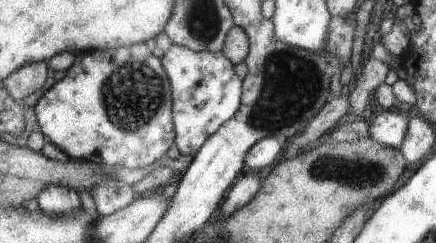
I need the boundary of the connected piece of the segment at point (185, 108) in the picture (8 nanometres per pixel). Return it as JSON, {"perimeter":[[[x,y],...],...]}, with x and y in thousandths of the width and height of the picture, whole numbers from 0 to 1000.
{"perimeter":[[[397,181],[388,206],[367,218],[369,239],[381,263],[383,300],[390,305],[392,350],[399,354],[399,494],[401,494],[401,547],[406,551],[406,572],[401,576],[401,601],[411,613],[415,634],[424,642],[447,642],[454,626],[472,597],[472,580],[482,572],[493,543],[500,543],[502,527],[511,519],[521,498],[525,498],[539,473],[539,461],[546,461],[546,449],[555,432],[553,407],[553,321],[539,305],[539,267],[530,259],[525,235],[518,235],[518,222],[507,214],[456,214],[443,210],[424,189],[406,189]]]}

